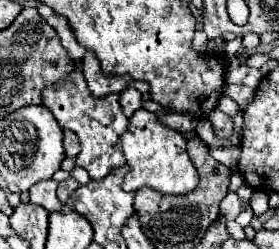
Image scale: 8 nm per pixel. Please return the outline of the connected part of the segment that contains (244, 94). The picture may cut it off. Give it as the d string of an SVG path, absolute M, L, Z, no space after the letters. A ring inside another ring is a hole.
M230 84L230 86L224 90L224 94L228 94L228 96L240 106L240 110L244 110L244 108L252 102L252 98L254 98L254 90L252 90L252 88L248 88L248 86L238 86L238 84Z

